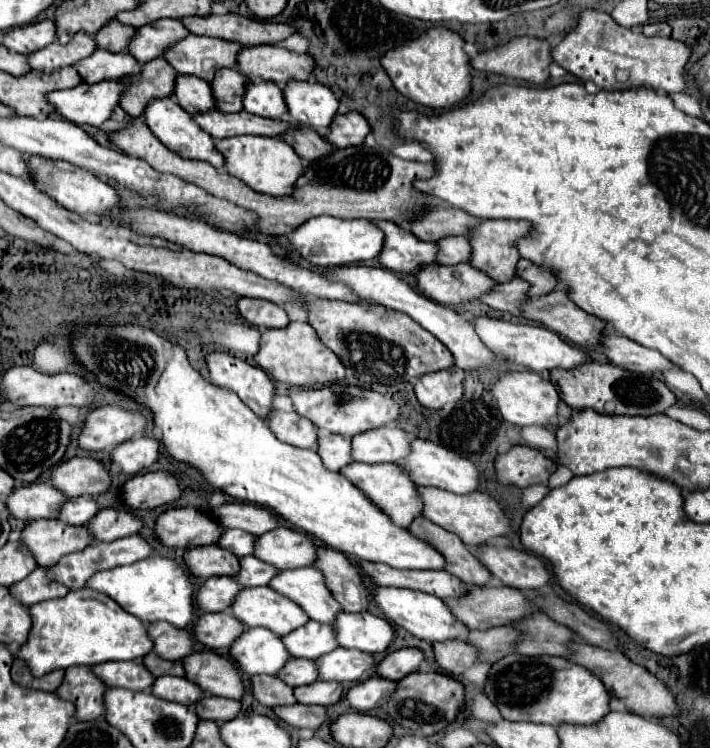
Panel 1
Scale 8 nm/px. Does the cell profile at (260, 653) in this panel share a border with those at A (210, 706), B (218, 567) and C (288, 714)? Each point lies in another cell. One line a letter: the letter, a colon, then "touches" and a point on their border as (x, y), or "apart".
A: apart
B: apart
C: apart

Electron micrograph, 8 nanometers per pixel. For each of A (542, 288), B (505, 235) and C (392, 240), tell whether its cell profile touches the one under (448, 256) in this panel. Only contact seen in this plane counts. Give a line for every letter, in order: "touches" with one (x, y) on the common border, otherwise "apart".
A: apart
B: touches (470, 247)
C: touches (437, 253)

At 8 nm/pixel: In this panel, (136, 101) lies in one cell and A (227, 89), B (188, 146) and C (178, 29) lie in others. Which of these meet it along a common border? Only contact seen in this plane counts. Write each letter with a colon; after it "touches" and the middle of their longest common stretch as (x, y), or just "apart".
A: apart
B: touches (155, 99)
C: touches (153, 59)

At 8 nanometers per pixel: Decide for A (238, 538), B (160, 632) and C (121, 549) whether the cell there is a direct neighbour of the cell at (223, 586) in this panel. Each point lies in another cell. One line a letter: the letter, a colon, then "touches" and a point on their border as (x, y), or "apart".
A: apart
B: apart
C: apart

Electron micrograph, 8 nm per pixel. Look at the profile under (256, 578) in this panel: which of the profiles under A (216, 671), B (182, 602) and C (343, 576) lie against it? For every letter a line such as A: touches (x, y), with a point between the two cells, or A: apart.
A: apart
B: apart
C: apart

